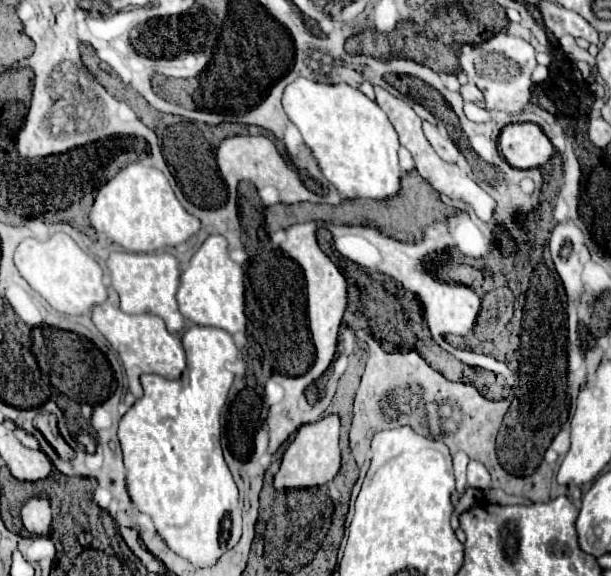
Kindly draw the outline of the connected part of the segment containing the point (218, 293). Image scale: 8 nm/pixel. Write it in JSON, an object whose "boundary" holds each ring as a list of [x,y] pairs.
{"boundary":[[[209,235],[191,257],[189,267],[181,271],[181,283],[177,289],[179,311],[195,325],[211,325],[229,333],[243,331],[247,323],[243,291],[243,269],[229,259],[225,237]]]}

